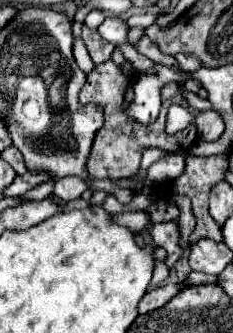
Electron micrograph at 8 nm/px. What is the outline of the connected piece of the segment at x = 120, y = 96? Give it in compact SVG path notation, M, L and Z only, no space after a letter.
M105 61L101 65L95 65L93 71L87 73L87 81L81 90L79 101L82 105L87 103L95 103L103 107L103 127L97 131L95 135L95 143L91 149L91 157L87 161L89 173L97 179L123 179L123 177L131 177L139 171L139 163L141 163L141 153L147 147L161 147L165 151L173 151L173 149L183 149L189 147L195 137L197 137L197 127L193 125L193 131L179 131L177 135L167 135L165 133L165 115L171 103L181 103L187 107L185 97L181 97L179 87L165 87L161 91L162 106L160 108L159 117L153 125L139 125L139 123L131 123L125 115L131 99L133 99L133 83L135 77L125 77L119 67L113 61Z

